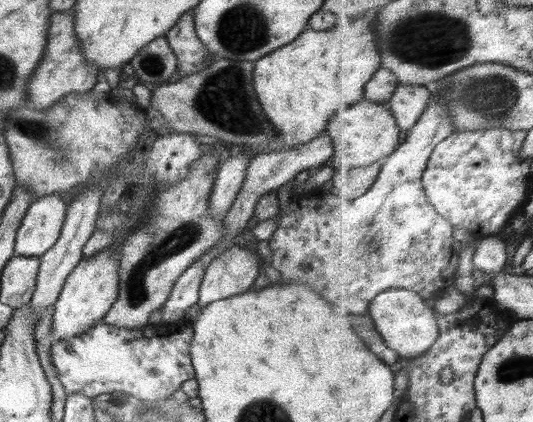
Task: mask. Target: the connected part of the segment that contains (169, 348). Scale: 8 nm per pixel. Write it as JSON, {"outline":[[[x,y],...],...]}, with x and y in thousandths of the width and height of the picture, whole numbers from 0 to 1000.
{"outline":[[[341,754],[340,761],[321,763],[321,784],[313,784],[313,794],[276,794],[276,775],[233,777],[189,761],[159,789],[99,808],[94,822],[96,851],[124,934],[150,931],[174,943],[189,931],[223,927],[268,950],[302,953],[336,924],[345,903],[366,893],[356,841],[360,768],[362,756]]]}

